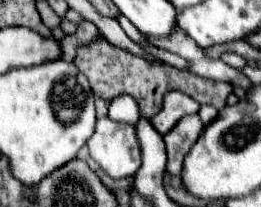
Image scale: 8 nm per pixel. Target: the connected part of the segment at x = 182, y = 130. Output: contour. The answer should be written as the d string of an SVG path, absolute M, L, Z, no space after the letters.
M195 113L189 117L181 117L181 121L177 121L177 125L167 135L163 135L165 147L167 147L167 173L181 175L183 159L193 147L193 143L197 141L197 137L201 135L203 127L205 125Z

